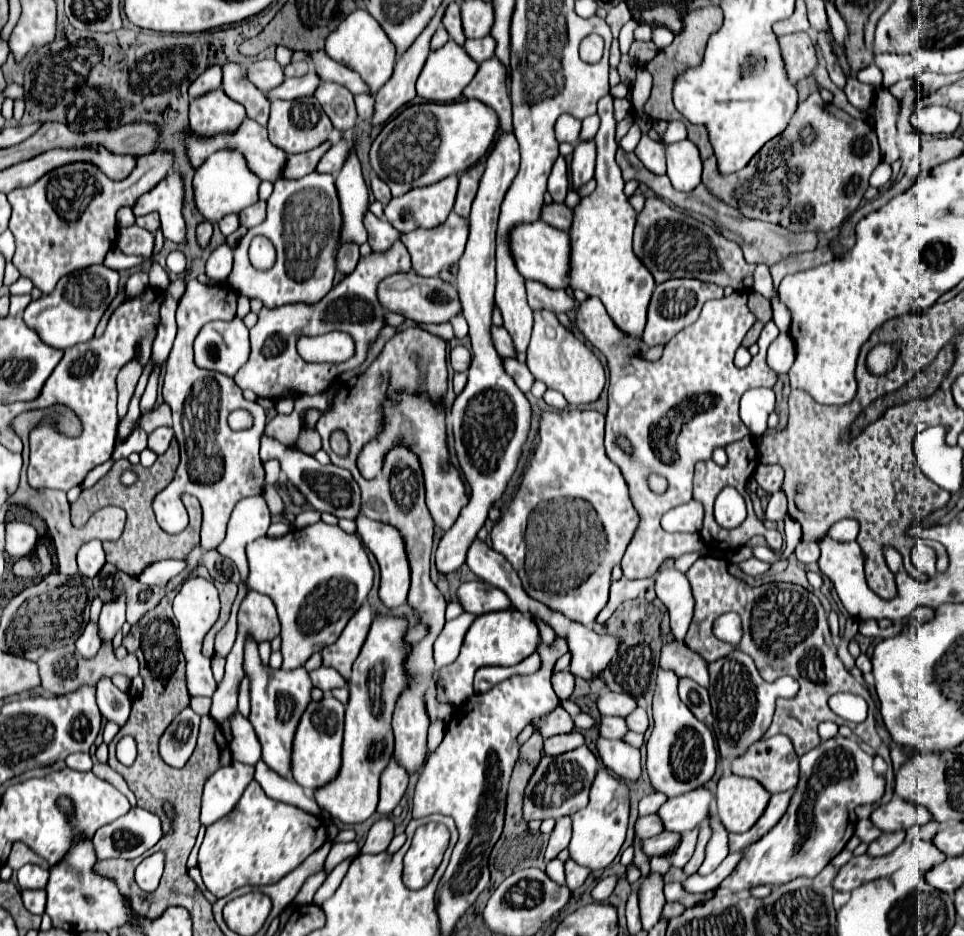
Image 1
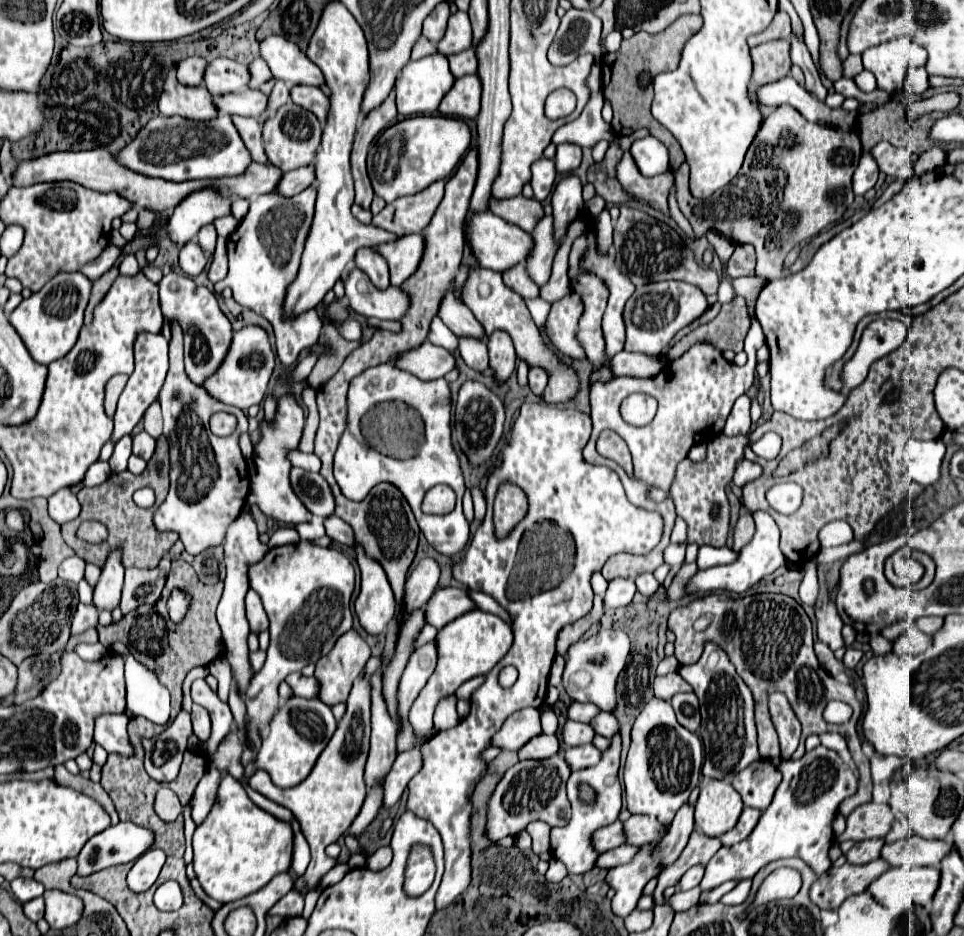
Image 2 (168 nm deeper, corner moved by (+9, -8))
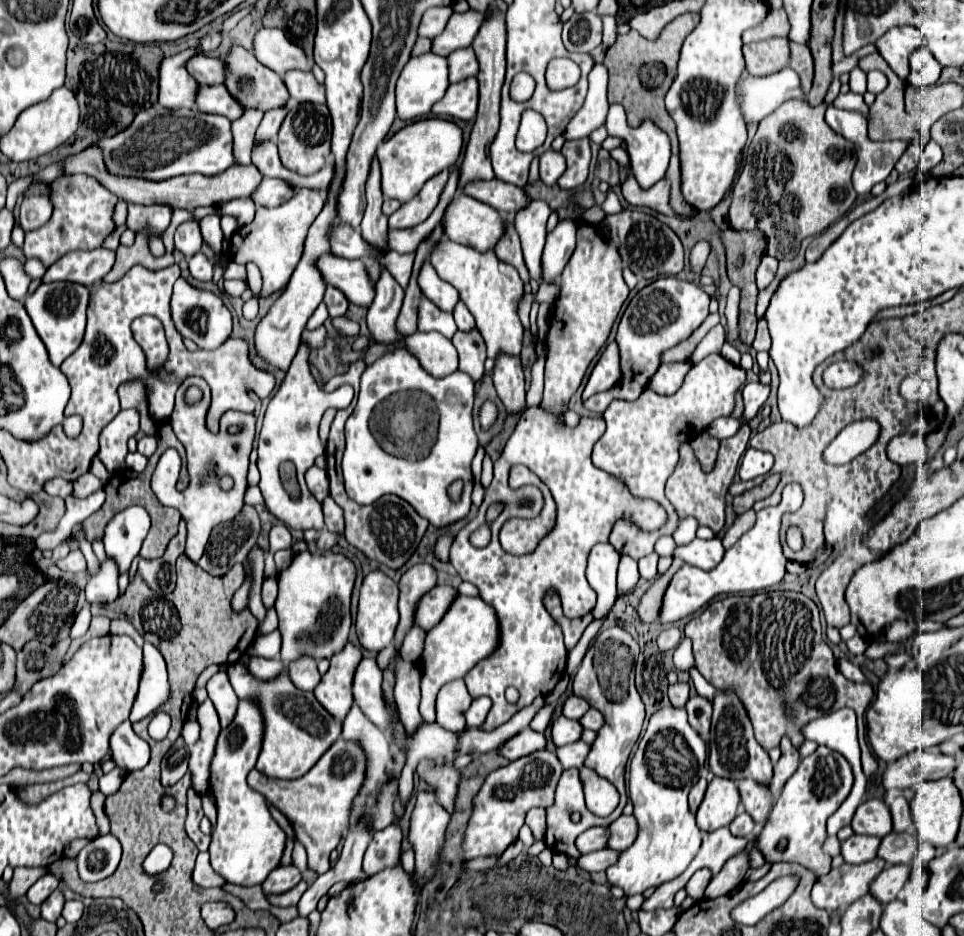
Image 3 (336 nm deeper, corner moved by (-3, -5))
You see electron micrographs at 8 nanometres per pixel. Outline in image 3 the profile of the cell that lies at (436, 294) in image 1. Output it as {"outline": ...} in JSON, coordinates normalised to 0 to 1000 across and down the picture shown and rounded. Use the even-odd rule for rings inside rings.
{"outline":[[[334,274],[330,286],[340,303],[359,314],[361,323],[382,329],[388,321],[388,301],[384,301],[384,295],[380,295],[380,284],[376,278]]]}

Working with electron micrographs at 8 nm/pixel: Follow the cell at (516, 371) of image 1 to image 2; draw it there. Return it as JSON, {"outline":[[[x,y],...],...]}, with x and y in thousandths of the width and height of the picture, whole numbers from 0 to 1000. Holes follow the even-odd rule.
{"outline":[[[475,360],[475,375],[481,388],[494,396],[506,394],[506,381],[504,381],[504,366],[494,360]]]}

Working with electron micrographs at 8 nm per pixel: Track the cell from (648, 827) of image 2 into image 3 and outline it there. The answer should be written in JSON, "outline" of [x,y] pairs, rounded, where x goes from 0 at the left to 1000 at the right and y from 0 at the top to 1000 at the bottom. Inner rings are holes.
{"outline":[[[643,872],[639,878],[633,880],[633,897],[631,906],[637,908],[649,908],[658,902],[658,895],[662,893],[662,880],[658,872]]]}

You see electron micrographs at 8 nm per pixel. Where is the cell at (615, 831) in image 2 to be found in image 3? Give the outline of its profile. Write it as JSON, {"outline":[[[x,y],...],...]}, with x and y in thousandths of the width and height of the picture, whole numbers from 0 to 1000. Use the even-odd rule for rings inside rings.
{"outline":[[[616,882],[616,885],[612,885],[612,887],[608,887],[606,891],[600,893],[598,904],[604,912],[618,910],[618,908],[629,906],[629,895],[633,895],[631,882]]]}

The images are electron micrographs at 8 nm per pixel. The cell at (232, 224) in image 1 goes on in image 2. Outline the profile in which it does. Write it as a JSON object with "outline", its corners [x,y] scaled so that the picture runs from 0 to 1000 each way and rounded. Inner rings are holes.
{"outline":[[[212,240],[205,247],[203,257],[205,257],[205,262],[210,264],[212,270],[220,270],[222,268],[222,262],[224,262],[224,245],[222,245],[222,240]]]}

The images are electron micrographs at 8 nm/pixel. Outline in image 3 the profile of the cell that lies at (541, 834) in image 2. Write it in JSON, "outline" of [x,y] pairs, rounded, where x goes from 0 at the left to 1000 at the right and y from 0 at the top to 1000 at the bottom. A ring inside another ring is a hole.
{"outline":[[[552,863],[546,870],[546,880],[550,882],[556,897],[564,897],[564,891],[566,891],[566,865],[564,863]]]}

